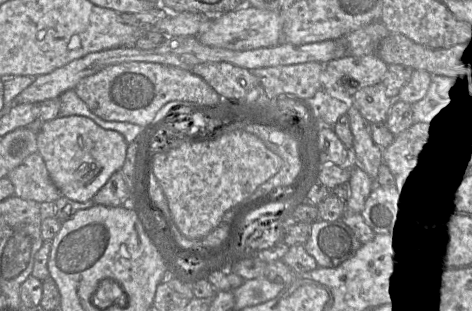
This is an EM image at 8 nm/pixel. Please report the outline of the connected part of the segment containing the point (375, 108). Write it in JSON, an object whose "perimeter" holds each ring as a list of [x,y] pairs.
{"perimeter":[[[382,82],[364,87],[352,97],[352,104],[358,108],[361,115],[370,124],[385,122],[393,101],[393,99],[387,96]]]}

